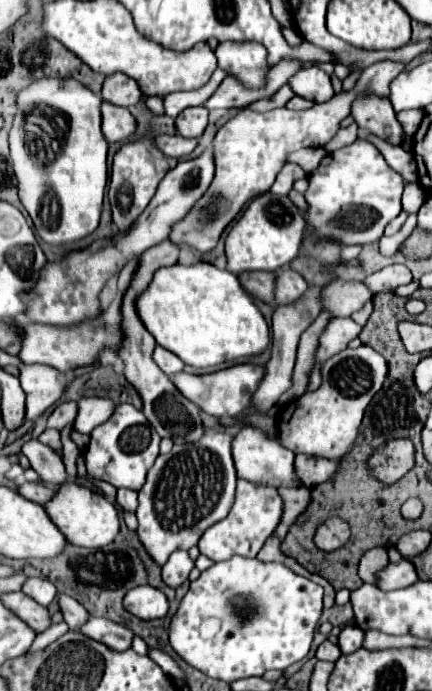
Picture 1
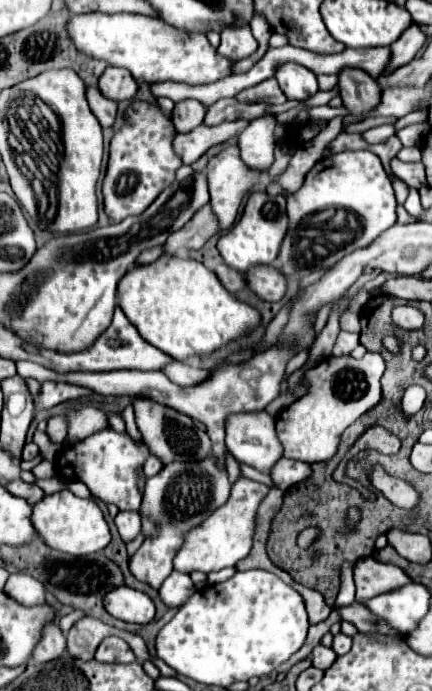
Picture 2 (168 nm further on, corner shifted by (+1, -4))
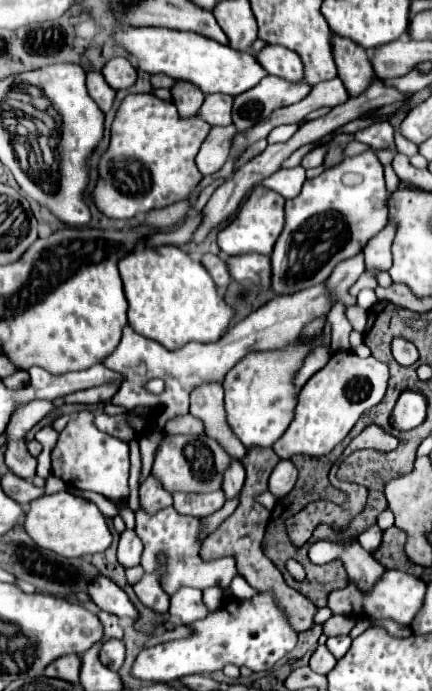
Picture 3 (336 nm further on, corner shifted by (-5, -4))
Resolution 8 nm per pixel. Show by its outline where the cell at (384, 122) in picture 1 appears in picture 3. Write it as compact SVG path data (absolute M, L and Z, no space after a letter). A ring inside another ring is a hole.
M333 34L333 46L335 46L335 62L339 78L343 80L349 96L359 96L371 82L375 80L373 66L367 58L367 50L361 46L355 46L355 42L347 38L339 38Z

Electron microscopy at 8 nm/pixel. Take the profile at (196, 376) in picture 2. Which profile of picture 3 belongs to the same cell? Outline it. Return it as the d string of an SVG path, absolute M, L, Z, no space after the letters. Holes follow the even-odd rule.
M205 382L191 392L191 408L189 412L205 422L205 432L215 438L227 454L241 460L247 456L247 448L231 434L231 428L225 420L223 410L223 384L221 382Z

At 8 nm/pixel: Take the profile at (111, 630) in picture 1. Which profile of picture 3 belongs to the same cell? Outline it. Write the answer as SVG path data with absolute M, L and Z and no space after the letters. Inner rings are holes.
M109 638L103 646L101 646L101 662L111 668L111 670L119 670L125 662L125 642L123 640L113 640Z

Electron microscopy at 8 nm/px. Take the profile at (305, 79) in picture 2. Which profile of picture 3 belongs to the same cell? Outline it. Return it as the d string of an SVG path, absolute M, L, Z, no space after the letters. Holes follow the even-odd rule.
M269 44L259 52L257 60L269 74L279 76L287 82L303 82L305 80L303 62L293 50L287 50L277 44Z

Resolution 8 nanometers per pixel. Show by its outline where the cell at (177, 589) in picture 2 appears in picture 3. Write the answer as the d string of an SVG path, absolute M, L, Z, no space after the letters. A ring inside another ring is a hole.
M183 586L183 588L179 588L179 590L171 596L169 614L171 614L171 616L179 616L179 620L181 620L183 624L195 622L195 618L203 618L203 610L205 610L205 604L203 604L201 592L199 592L197 588Z

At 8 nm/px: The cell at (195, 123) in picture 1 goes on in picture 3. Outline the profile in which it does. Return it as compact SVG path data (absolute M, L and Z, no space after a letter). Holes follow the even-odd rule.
M177 82L175 88L171 88L171 94L173 94L173 104L177 106L181 118L197 116L205 100L203 92L197 86L191 86L187 82Z

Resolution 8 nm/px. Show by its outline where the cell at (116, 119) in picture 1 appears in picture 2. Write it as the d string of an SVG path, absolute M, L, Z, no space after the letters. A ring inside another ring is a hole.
M89 86L87 88L87 102L91 106L91 112L97 116L97 120L101 122L103 128L109 128L115 122L115 114L117 114L117 104L109 98L105 98L97 86Z

